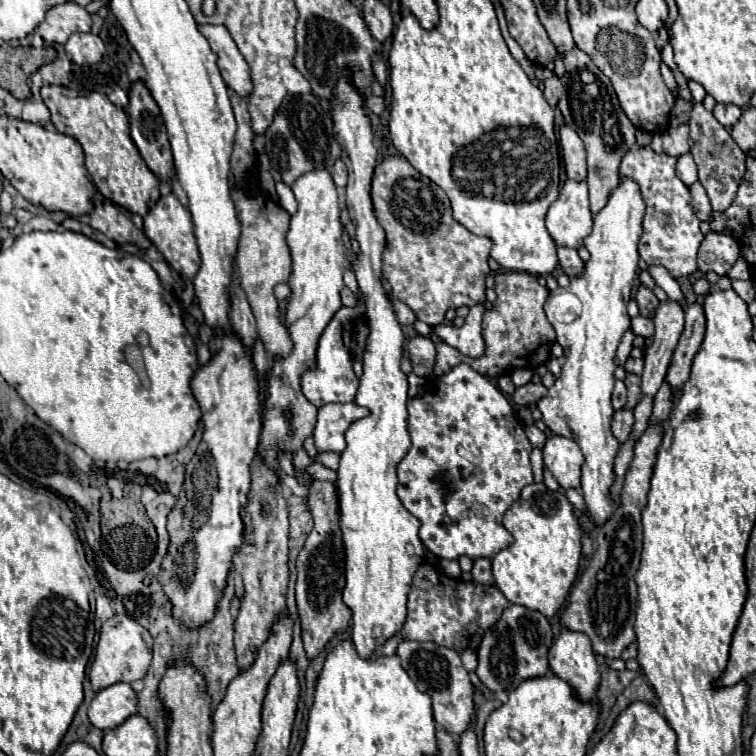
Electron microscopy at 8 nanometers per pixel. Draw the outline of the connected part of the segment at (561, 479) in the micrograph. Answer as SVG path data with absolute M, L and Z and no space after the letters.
M550 437L542 449L544 465L556 477L560 487L578 489L580 487L580 467L582 467L582 451L574 439L568 437Z

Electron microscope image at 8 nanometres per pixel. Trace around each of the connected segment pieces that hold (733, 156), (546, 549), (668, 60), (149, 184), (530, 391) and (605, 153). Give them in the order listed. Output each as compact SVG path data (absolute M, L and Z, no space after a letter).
M694 103L690 111L690 153L694 155L694 161L698 165L698 181L704 185L712 209L726 209L730 201L734 199L734 193L742 181L742 175L746 171L746 155L742 149L738 149L736 141L730 137L728 129L722 127L716 117L704 109L702 103Z
M532 483L522 489L520 499L504 513L504 527L512 533L514 543L492 557L494 583L510 603L540 611L544 617L550 619L566 601L566 595L578 575L582 557L580 525L572 513L572 503L566 499L566 495L548 491L544 483Z
M664 25L664 29L668 31L668 41L666 41L666 45L664 45L664 49L662 49L662 61L670 67L670 71L674 73L676 71L676 63L674 63L674 59L672 59L672 31L670 31L670 27L666 27Z
M63 86L42 87L42 99L52 113L54 127L64 135L74 137L82 145L86 153L86 169L96 189L112 203L144 217L160 199L160 181L154 177L154 173L150 173L130 137L128 115L112 105L104 93L92 91L73 97L66 96L66 91L67 88Z
M526 383L514 391L512 399L518 405L530 405L530 403L538 403L542 397L546 397L546 393L548 389L542 383Z
M574 49L564 55L566 75L562 77L562 97L558 103L558 109L564 115L564 121L570 129L578 133L578 137L584 141L586 153L588 153L588 189L590 189L590 209L596 217L606 201L610 199L610 193L618 187L618 167L622 157L636 145L636 127L622 111L618 97L610 85L610 79L604 77L604 73L582 53L580 49Z

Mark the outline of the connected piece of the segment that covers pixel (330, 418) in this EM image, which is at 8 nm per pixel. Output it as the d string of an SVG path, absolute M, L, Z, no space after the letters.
M330 403L318 409L318 421L314 429L314 443L318 453L322 451L336 451L342 453L346 447L344 433L346 429L362 419L368 417L370 411L358 403Z

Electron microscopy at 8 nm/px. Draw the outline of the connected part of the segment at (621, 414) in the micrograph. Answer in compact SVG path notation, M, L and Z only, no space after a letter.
M624 407L624 409L618 409L618 411L614 413L614 417L612 417L612 433L614 433L614 437L616 437L620 443L626 441L632 425L634 425L632 409L626 409L626 407Z

